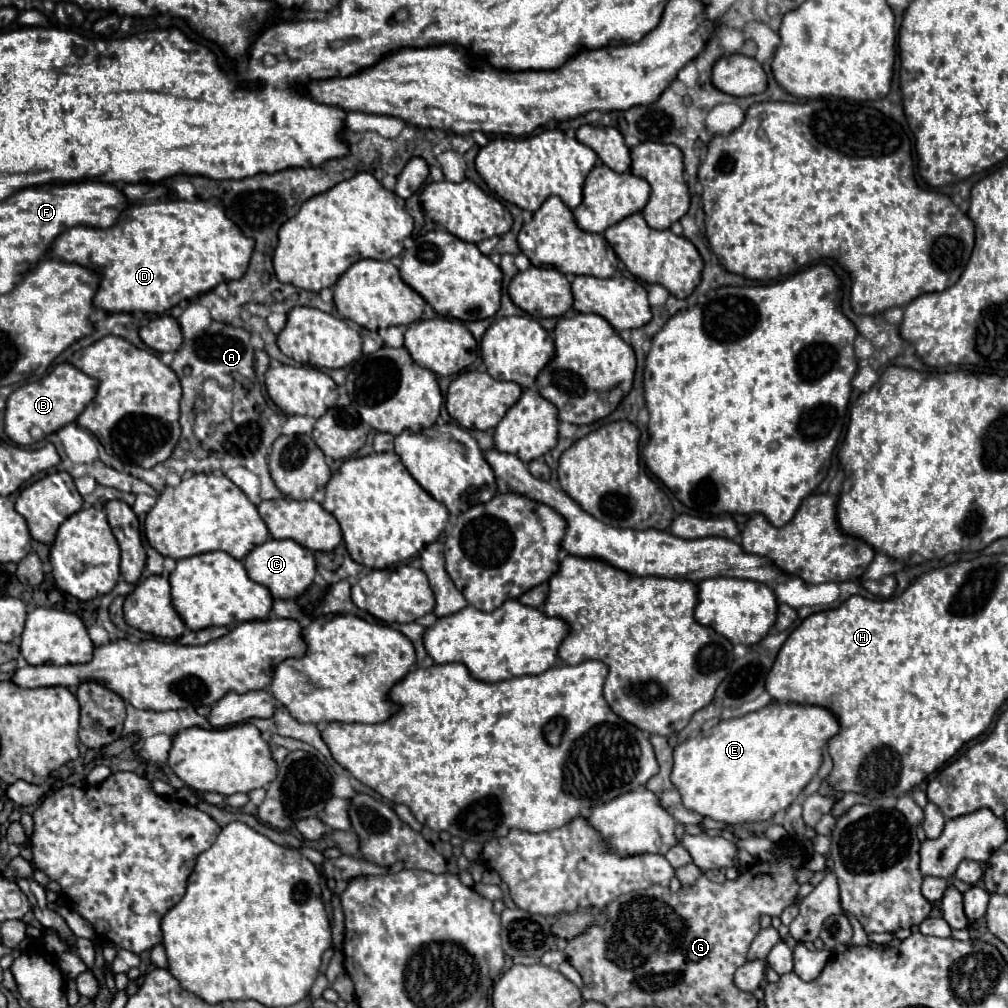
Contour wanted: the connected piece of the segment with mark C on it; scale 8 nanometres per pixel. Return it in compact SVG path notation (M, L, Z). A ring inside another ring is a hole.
M269 538L265 544L255 546L247 558L243 560L245 570L249 574L249 578L253 578L257 584L263 584L269 588L271 596L275 600L285 600L285 598L299 598L303 596L311 584L313 584L313 576L315 576L315 556L309 548L297 544L295 540L275 540Z

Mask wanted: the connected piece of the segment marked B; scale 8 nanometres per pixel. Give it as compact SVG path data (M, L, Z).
M57 364L49 374L45 374L37 382L29 382L21 388L17 388L7 398L5 408L5 434L21 446L27 446L33 442L29 430L33 426L39 426L45 434L57 432L61 426L75 422L77 416L83 412L83 408L95 398L99 380L87 376L85 372L77 370L73 364Z

